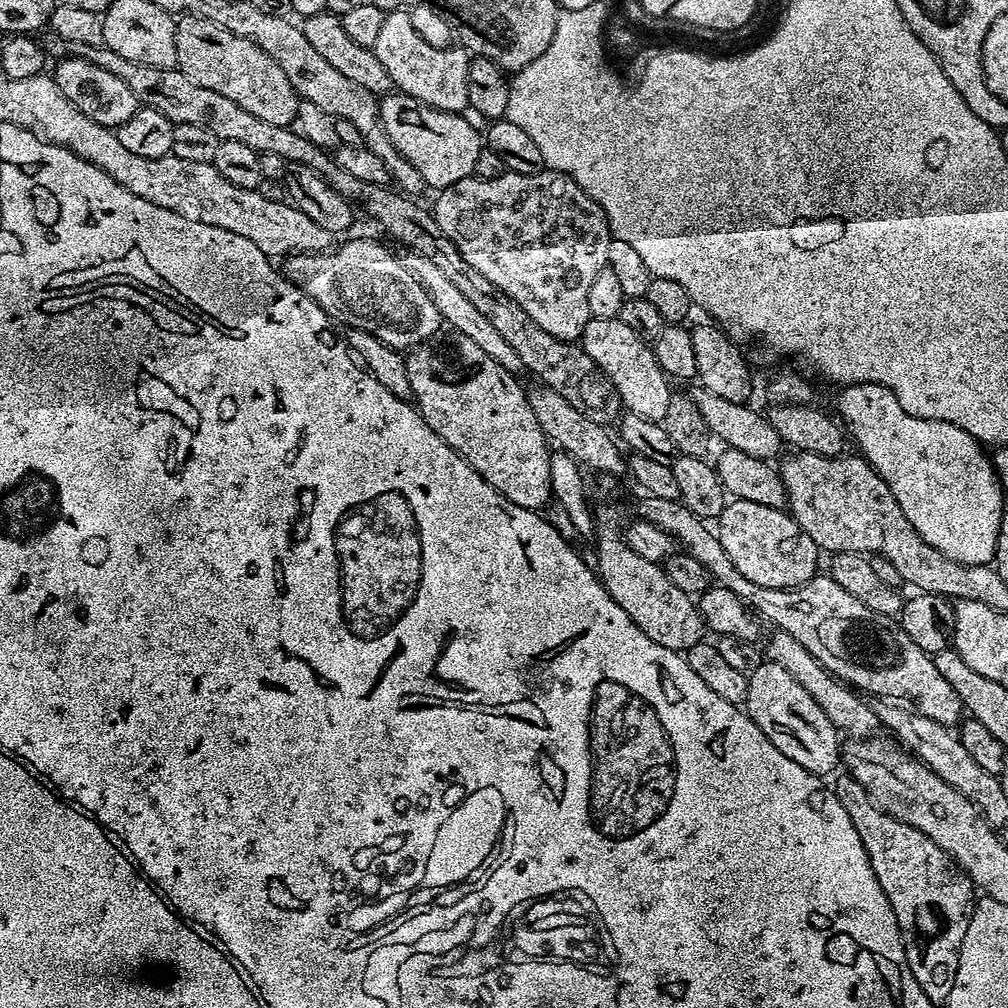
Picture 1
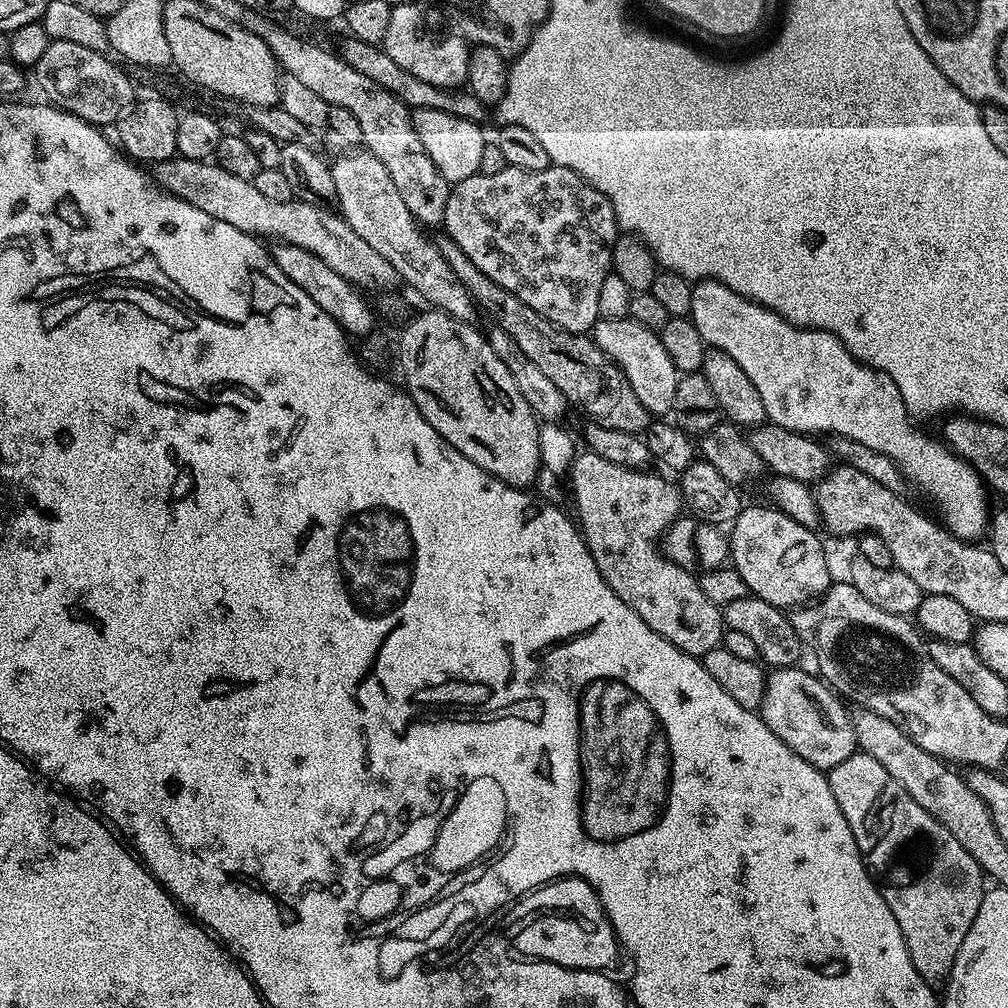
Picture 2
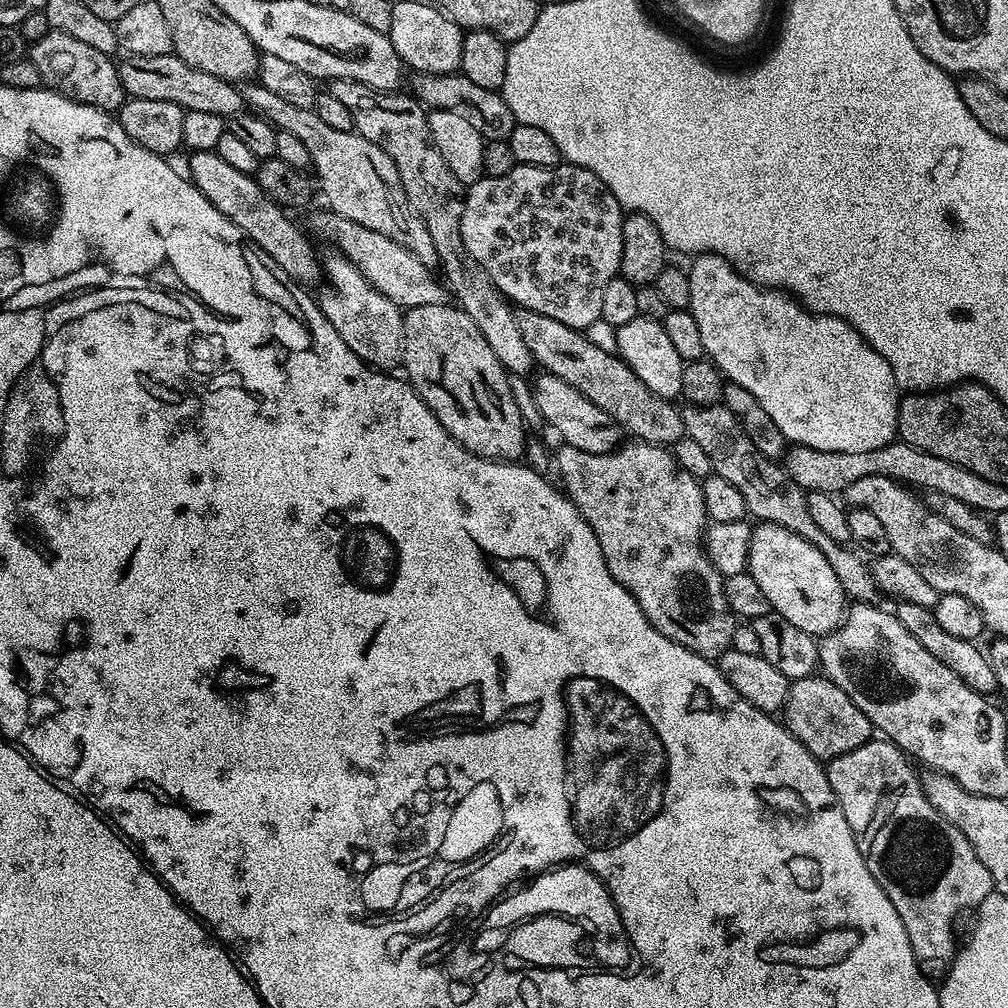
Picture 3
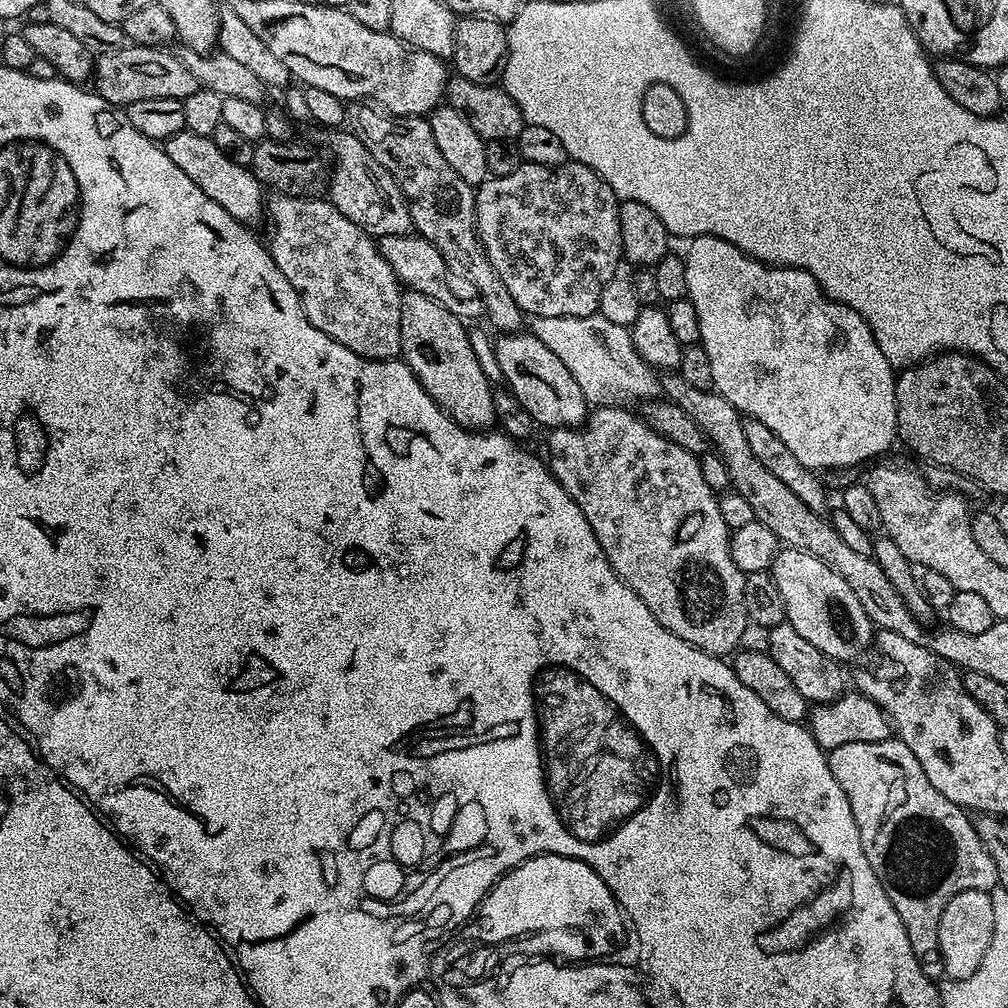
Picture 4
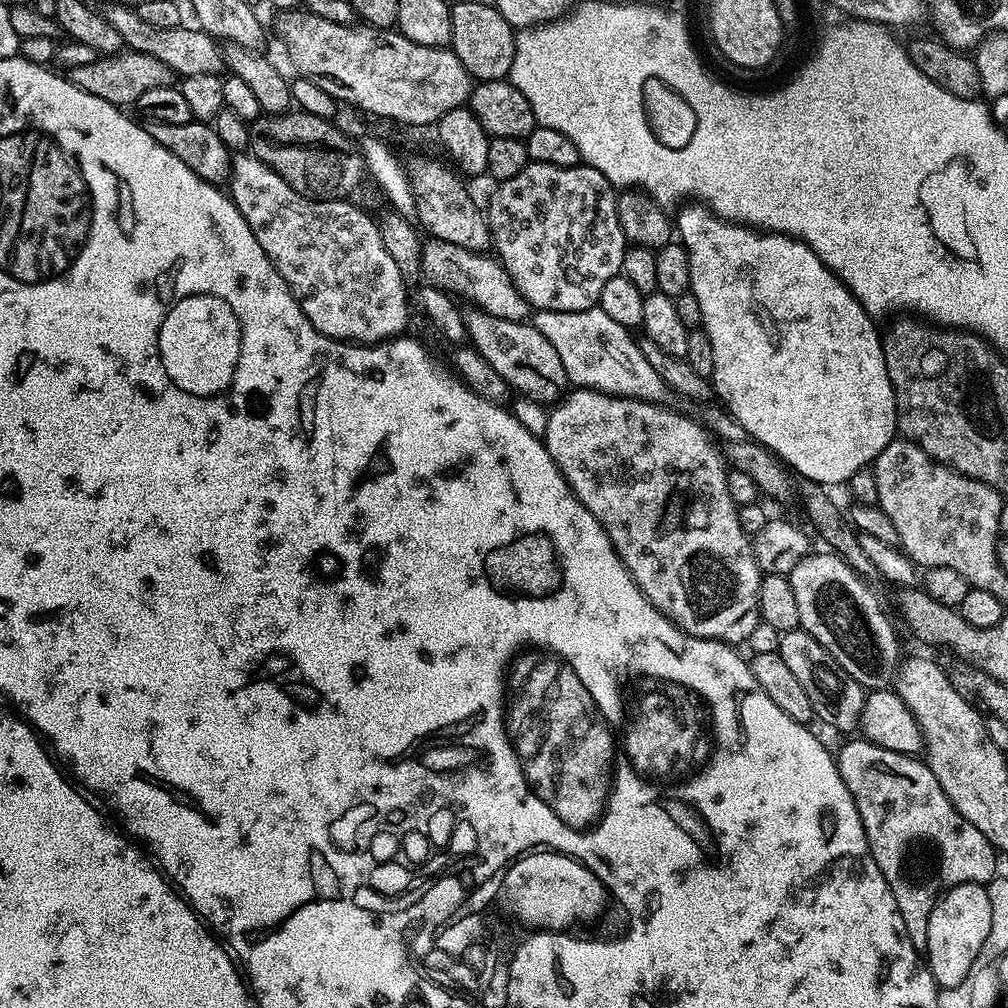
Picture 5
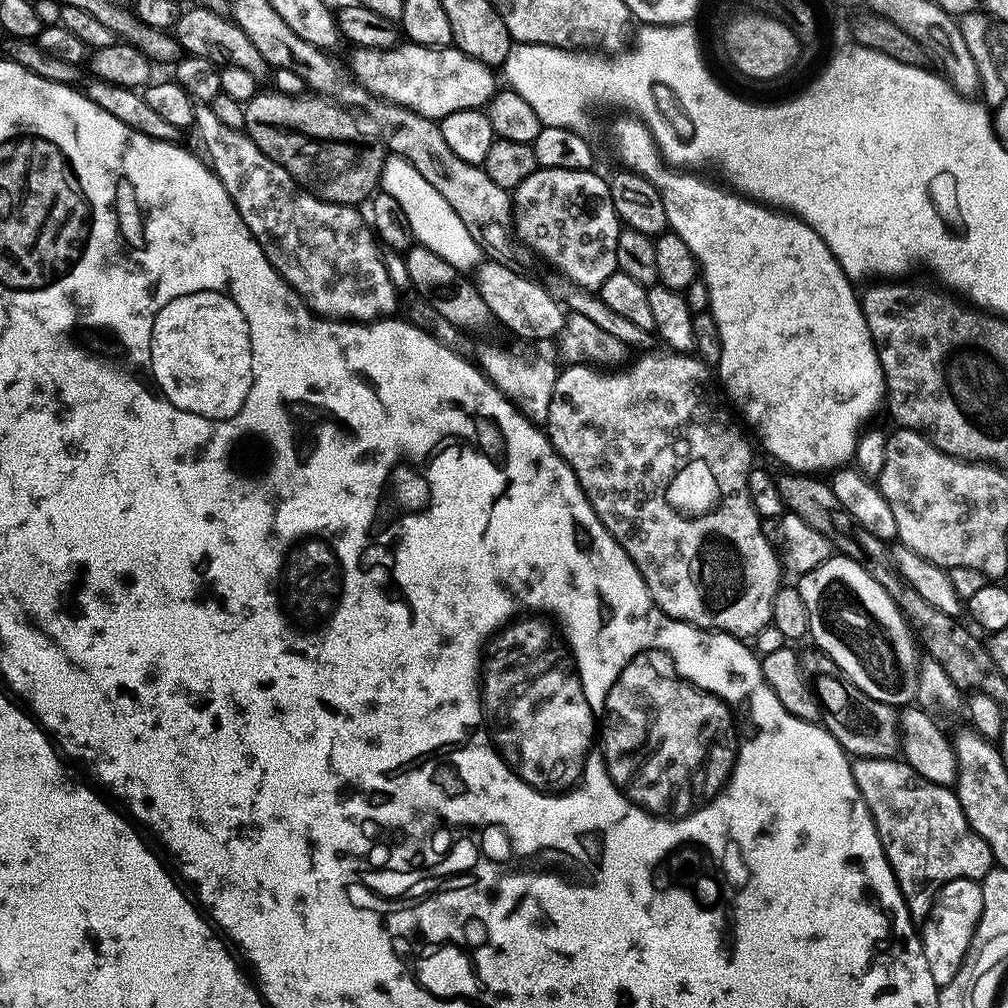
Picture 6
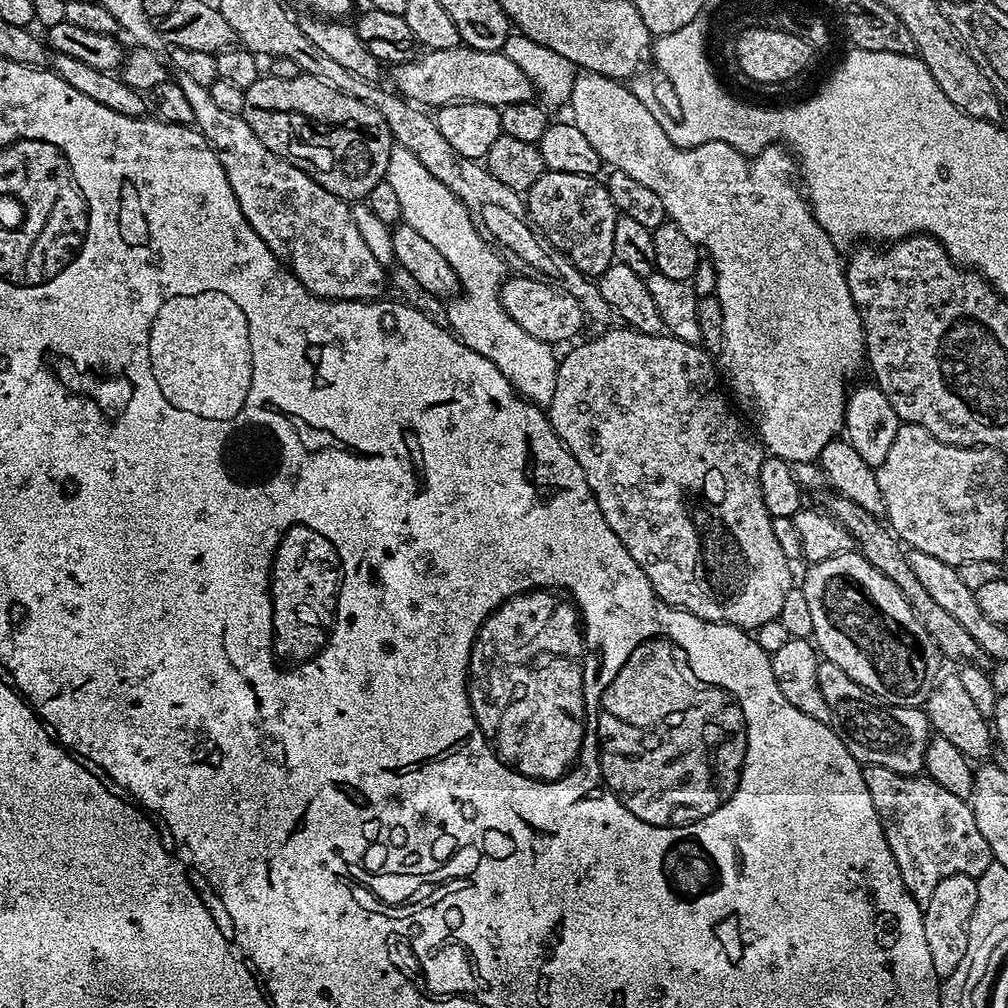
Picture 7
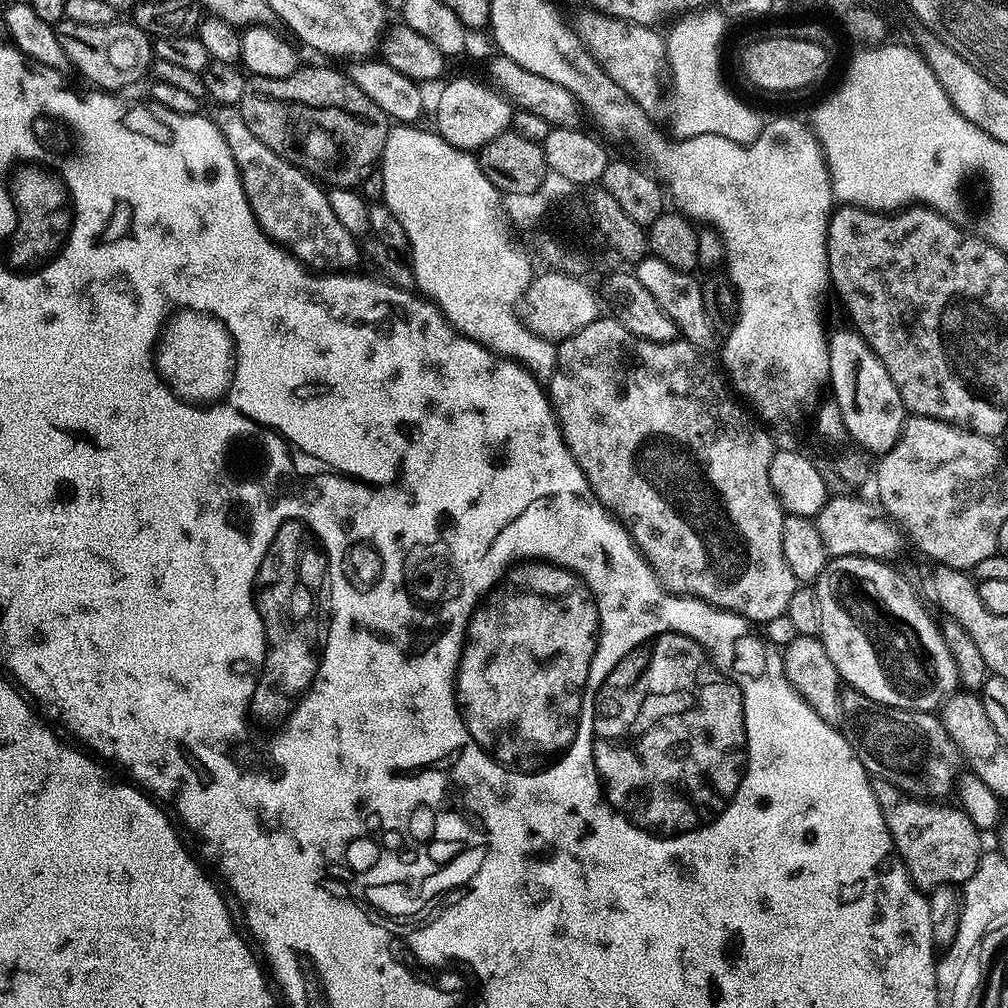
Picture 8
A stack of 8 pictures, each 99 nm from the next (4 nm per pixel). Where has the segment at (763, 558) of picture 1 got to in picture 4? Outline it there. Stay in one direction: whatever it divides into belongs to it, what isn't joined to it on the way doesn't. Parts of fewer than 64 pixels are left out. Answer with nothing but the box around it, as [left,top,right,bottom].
[770,547,874,662]

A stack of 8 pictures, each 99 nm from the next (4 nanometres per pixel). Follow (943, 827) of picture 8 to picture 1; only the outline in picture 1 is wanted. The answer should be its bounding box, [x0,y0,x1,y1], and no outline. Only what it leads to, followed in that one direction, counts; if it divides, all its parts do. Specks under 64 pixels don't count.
[834,774,974,900]

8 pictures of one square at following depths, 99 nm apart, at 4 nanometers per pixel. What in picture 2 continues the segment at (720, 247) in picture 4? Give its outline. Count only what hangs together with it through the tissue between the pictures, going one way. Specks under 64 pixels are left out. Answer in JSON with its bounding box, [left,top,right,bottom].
[690,280,990,542]

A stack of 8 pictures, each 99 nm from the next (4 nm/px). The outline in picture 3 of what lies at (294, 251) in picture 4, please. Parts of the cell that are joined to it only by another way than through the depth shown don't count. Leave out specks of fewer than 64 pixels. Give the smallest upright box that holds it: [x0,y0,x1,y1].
[318,254,403,373]

